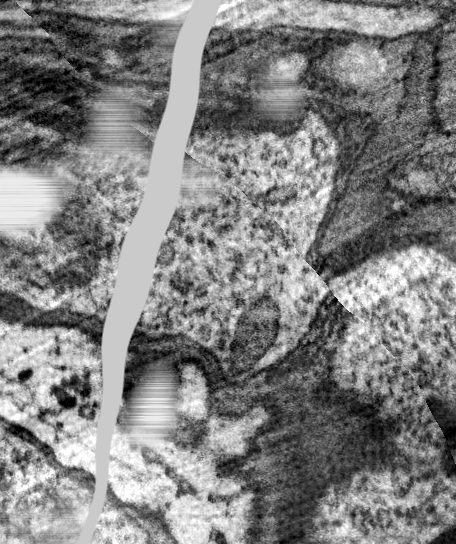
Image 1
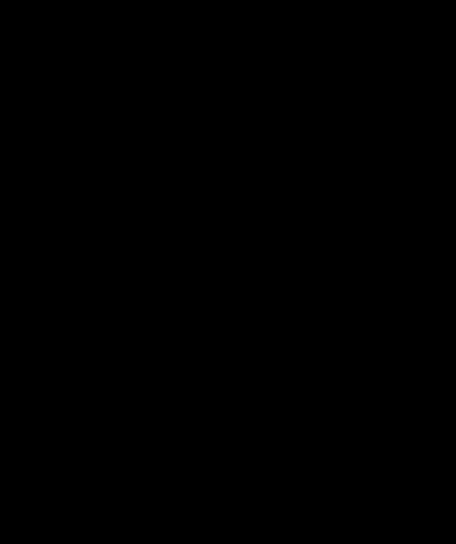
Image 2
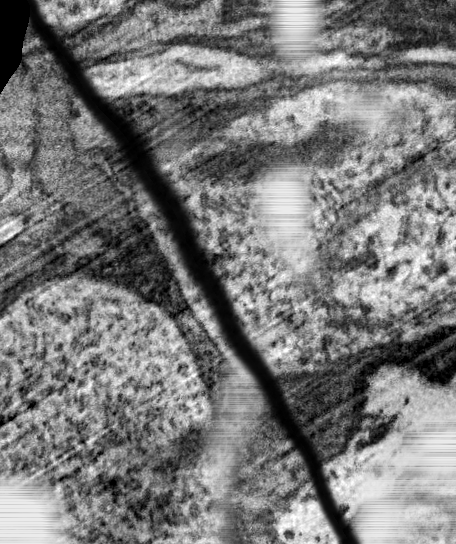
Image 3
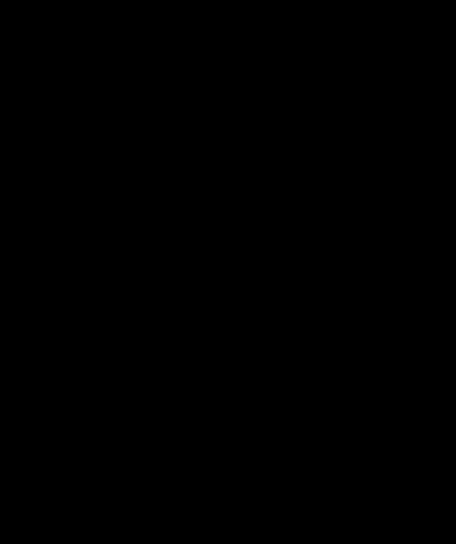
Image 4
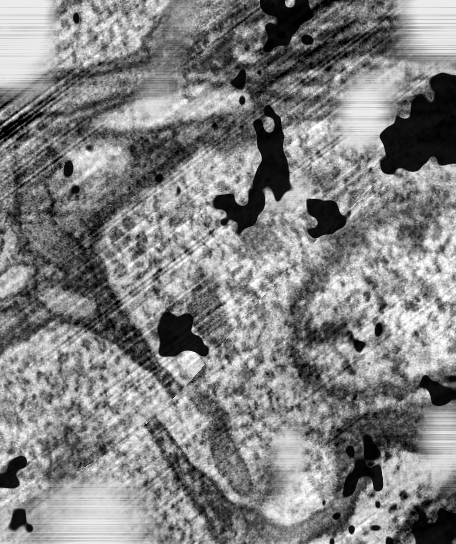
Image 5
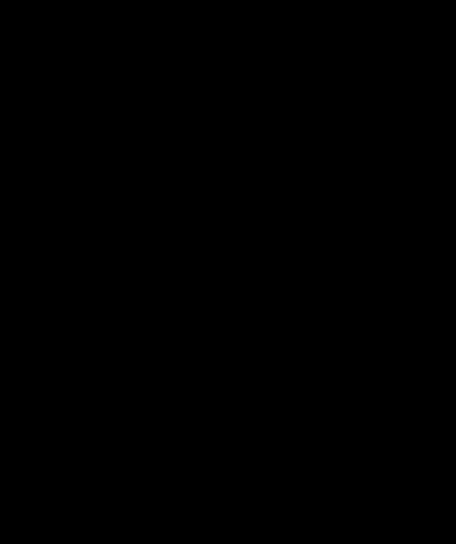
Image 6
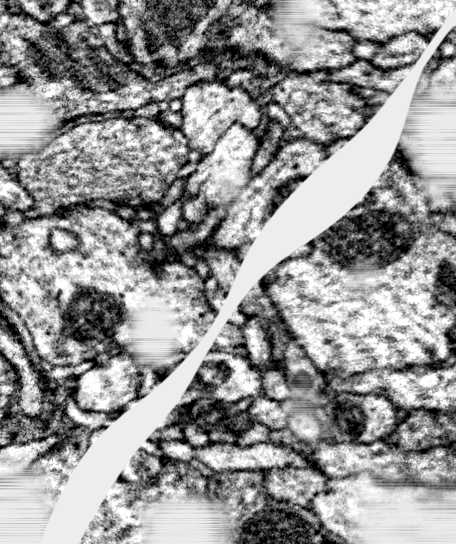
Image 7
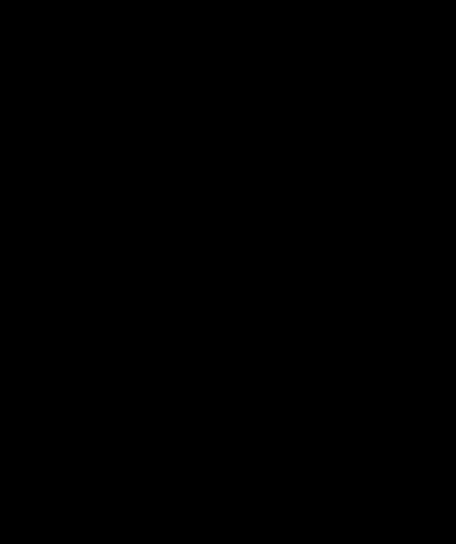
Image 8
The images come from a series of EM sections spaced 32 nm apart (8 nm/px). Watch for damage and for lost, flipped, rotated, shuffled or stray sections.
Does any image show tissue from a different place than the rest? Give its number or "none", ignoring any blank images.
7

